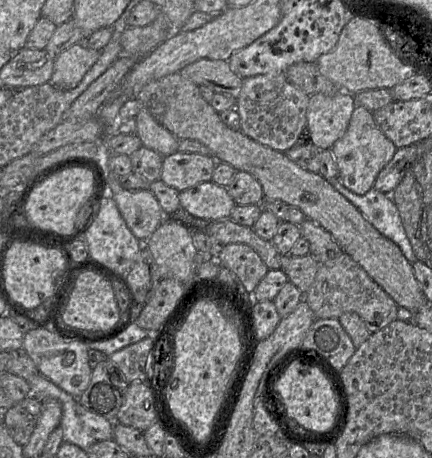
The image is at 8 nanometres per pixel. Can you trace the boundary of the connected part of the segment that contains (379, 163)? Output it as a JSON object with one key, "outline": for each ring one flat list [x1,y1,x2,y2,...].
{"outline":[[359,105,352,113,347,130,331,148,341,183,358,195,364,195,373,188,379,172,394,157,396,150,397,147,376,124,373,112]]}

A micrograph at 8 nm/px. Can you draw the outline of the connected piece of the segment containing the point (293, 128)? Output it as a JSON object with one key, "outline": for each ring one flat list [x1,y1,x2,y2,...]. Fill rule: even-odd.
{"outline":[[286,70,285,75,245,78,235,107,240,116,241,131,264,146,286,152,297,144,299,136,306,128,309,97,286,79]]}

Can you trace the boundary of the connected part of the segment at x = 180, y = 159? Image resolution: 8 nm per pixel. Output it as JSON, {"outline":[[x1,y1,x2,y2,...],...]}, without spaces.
{"outline":[[175,152,163,157,160,180,182,192,203,182,212,181,216,163,211,155]]}

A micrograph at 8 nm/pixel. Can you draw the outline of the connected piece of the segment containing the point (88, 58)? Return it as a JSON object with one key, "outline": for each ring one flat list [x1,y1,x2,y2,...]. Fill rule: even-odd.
{"outline":[[81,43,69,47,55,59,49,83,60,90,75,88,98,60,100,52]]}

